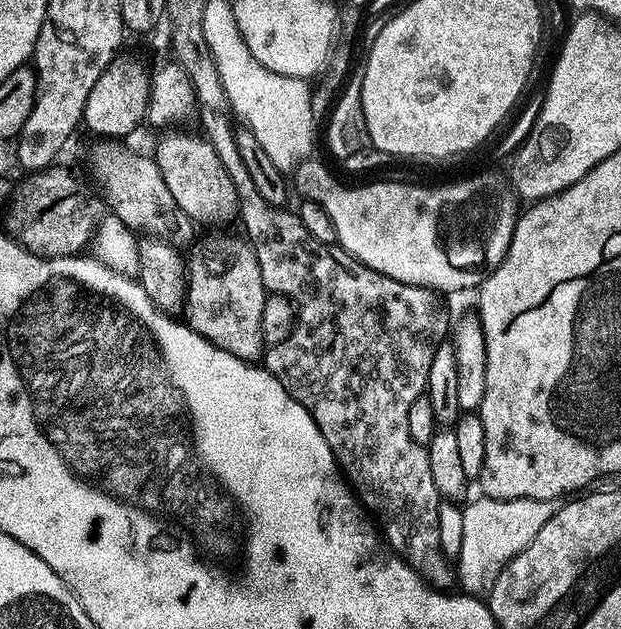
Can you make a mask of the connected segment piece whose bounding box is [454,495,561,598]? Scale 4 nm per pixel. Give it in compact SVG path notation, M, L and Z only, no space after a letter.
M481 495L473 504L463 505L462 550L454 560L454 576L467 595L477 598L491 592L498 574L530 542L534 534L546 526L546 522L558 511L560 500L518 498L517 500L495 500Z

